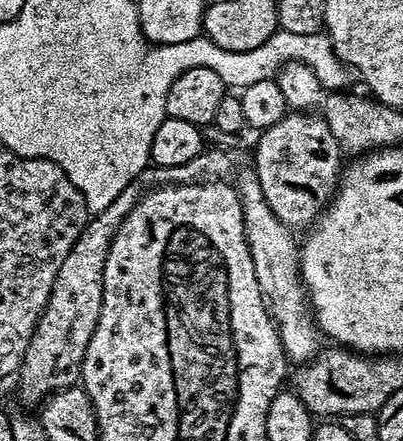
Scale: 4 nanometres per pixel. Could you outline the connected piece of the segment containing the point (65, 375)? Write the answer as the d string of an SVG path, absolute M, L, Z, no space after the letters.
M212 147L198 154L181 166L164 168L149 167L142 170L137 180L132 181L114 199L106 210L93 214L66 255L65 262L58 269L58 276L51 288L50 299L39 317L35 330L28 341L24 358L20 363L20 397L25 406L36 407L60 389L71 389L80 381L86 347L97 327L101 314L102 291L105 283L105 263L110 243L117 229L124 222L128 212L144 196L146 187L171 187L174 185L199 185L212 183L215 177L224 177L232 169L231 152L227 148Z

